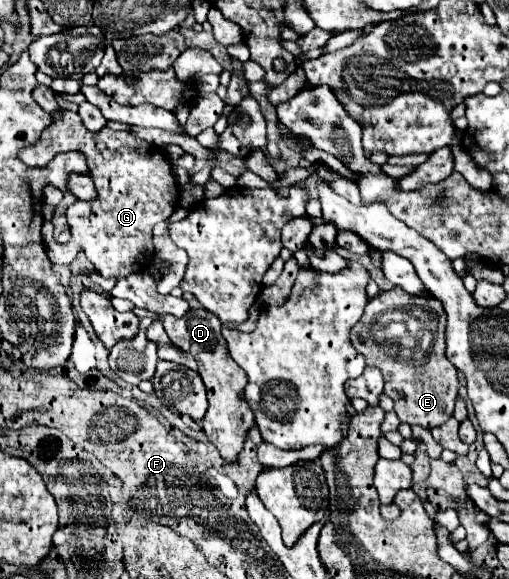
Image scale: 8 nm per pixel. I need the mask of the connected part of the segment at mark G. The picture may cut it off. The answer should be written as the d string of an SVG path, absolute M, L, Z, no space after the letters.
M60 108L52 114L52 122L44 130L42 142L46 148L50 148L50 152L74 152L74 150L82 152L86 156L86 164L90 166L90 176L92 176L92 182L94 182L94 188L98 194L94 200L74 202L68 206L66 218L68 218L68 226L70 226L71 239L60 247L55 247L55 242L46 244L46 253L50 261L53 264L69 265L75 260L77 253L82 251L86 252L88 258L98 258L98 260L90 260L90 262L94 262L94 268L104 278L122 280L122 278L130 276L132 272L146 272L154 260L152 228L154 228L154 224L170 218L170 214L174 212L174 206L178 202L178 196L180 196L180 190L172 176L172 166L166 160L164 152L158 146L148 144L148 142L132 136L126 130L114 132L110 128L102 128L100 132L90 132L82 124L80 116L66 108Z

